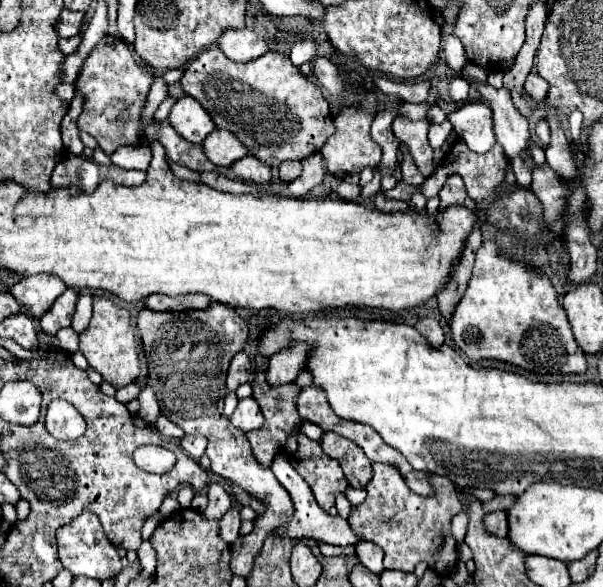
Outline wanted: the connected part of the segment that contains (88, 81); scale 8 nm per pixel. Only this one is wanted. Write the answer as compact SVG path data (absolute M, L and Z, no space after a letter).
M115 36L101 38L97 46L91 50L91 54L87 56L81 68L81 74L75 82L75 88L83 92L85 96L83 112L77 120L79 130L89 132L107 156L111 156L119 146L143 146L143 144L151 144L153 140L157 140L165 148L167 158L173 160L175 164L187 166L197 172L221 174L223 170L205 158L201 144L193 144L181 138L175 132L175 128L169 124L169 120L163 120L163 122L151 120L147 126L143 124L141 112L145 108L151 84L153 84L153 74L145 72L133 60L133 50L121 38L115 38Z

